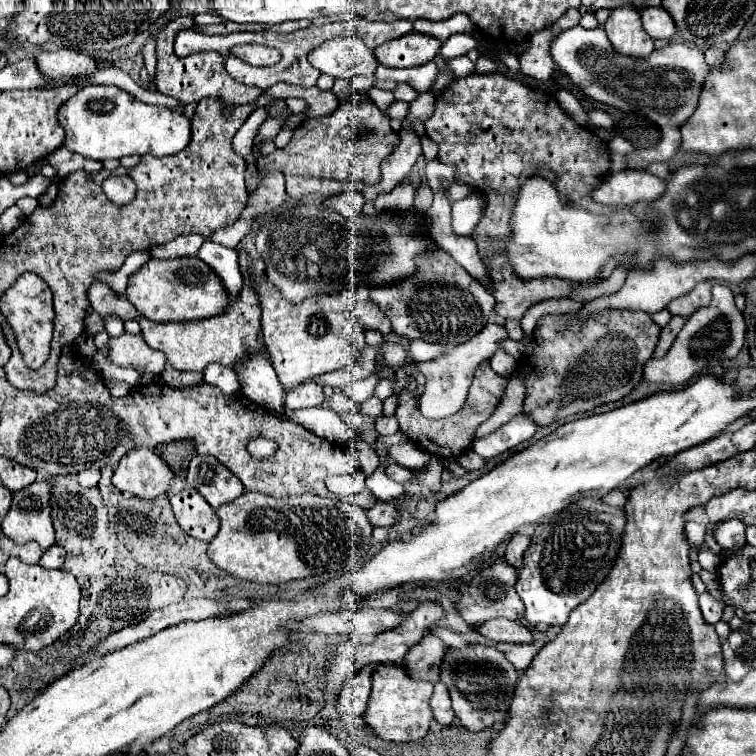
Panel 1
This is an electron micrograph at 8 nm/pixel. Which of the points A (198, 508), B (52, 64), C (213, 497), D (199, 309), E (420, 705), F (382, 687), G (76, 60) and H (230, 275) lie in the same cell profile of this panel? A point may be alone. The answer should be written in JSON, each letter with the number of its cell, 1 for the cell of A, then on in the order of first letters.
{"A":1,"B":2,"C":3,"D":4,"E":5,"F":5,"G":2,"H":6}

